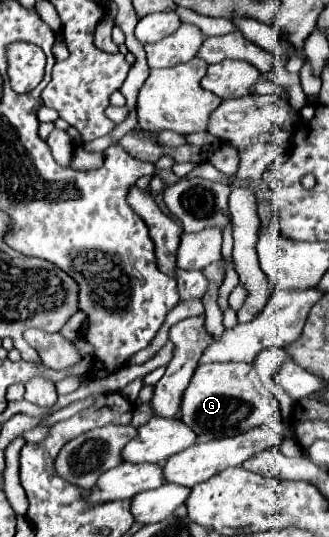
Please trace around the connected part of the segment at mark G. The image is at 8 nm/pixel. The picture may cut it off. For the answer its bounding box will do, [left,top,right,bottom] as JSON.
[181,363,281,441]

